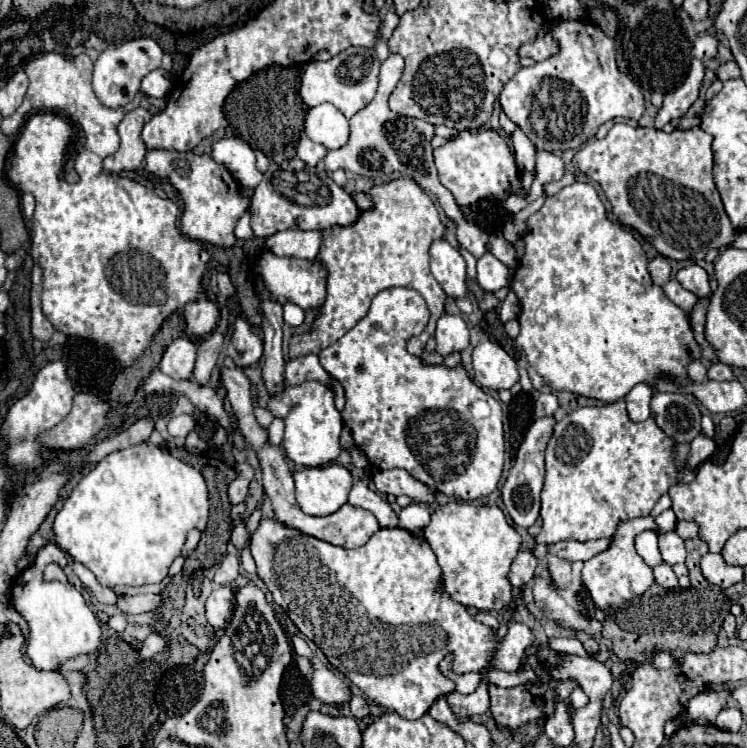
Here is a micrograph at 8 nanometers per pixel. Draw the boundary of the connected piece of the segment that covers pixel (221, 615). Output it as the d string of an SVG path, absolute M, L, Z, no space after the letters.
M230 586L216 588L206 602L206 618L218 630L226 628L234 612L234 590Z

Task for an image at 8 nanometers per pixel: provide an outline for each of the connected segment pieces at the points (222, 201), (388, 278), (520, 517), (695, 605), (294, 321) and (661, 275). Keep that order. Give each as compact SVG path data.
M150 150L146 154L146 170L160 178L168 178L170 184L180 192L180 198L184 202L180 230L188 238L210 242L222 248L234 246L234 226L238 218L248 210L250 198L240 192L240 185L224 166L214 162L208 154L196 156L194 152Z
M396 178L388 184L372 186L366 192L372 200L372 208L360 210L360 216L350 226L332 226L320 230L324 244L316 260L326 268L326 300L318 308L308 334L296 334L292 338L312 338L312 350L318 355L316 332L328 332L328 346L342 338L358 320L362 320L370 308L372 298L394 286L416 290L430 308L430 324L426 330L408 342L408 352L420 356L428 338L434 336L436 320L444 314L442 288L430 272L430 244L444 238L446 226L438 216L438 208L430 200L428 192L412 178Z
M540 418L536 420L524 440L520 442L518 446L518 452L516 452L516 458L514 458L514 464L508 472L508 478L506 482L502 484L500 492L502 492L502 502L504 502L504 508L508 510L510 518L514 520L516 526L522 526L522 528L530 528L536 520L538 520L538 512L540 512L540 492L542 492L542 484L544 484L544 450L546 450L546 444L548 444L548 438L552 434L552 426L554 426L554 418Z
M692 538L686 540L686 550L686 566L692 578L690 588L664 590L662 586L652 584L648 592L638 598L638 606L636 602L628 602L622 608L612 610L604 620L602 634L612 640L612 650L620 660L644 662L652 660L654 652L668 652L676 662L680 662L686 652L706 654L716 648L720 626L730 608L730 598L726 590L708 584L700 572L700 558L708 552L708 546L700 538Z
M292 302L284 304L284 322L290 326L300 326L304 322L304 310Z
M656 256L656 258L648 264L648 270L650 270L650 274L652 274L654 284L658 284L658 286L664 286L664 284L670 280L670 264L666 262L664 256Z

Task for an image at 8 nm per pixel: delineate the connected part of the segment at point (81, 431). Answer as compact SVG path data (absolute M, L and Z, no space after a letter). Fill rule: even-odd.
M88 392L76 394L70 414L58 426L44 432L42 442L58 450L82 450L106 426L114 406Z

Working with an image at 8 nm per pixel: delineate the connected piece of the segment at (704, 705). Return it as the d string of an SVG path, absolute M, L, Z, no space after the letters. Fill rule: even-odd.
M702 692L691 699L687 706L686 724L712 724L718 716L718 712L726 706L726 698L730 692Z

